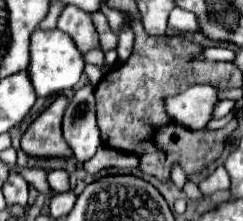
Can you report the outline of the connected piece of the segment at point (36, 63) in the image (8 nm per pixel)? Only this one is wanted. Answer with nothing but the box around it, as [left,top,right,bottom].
[27,29,85,97]

